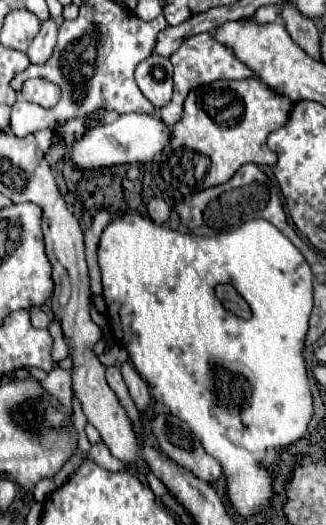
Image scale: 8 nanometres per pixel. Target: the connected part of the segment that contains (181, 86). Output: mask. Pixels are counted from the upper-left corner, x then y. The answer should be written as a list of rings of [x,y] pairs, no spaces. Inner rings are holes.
[[[199,33],[199,35],[185,39],[183,45],[171,55],[171,63],[173,63],[173,81],[175,81],[173,99],[161,109],[161,119],[169,127],[173,127],[181,119],[183,101],[193,87],[209,85],[217,79],[257,79],[257,81],[261,81],[261,77],[251,67],[245,67],[245,63],[241,63],[233,55],[233,51],[229,51],[229,47],[217,43],[217,39],[213,39],[209,33]]]

